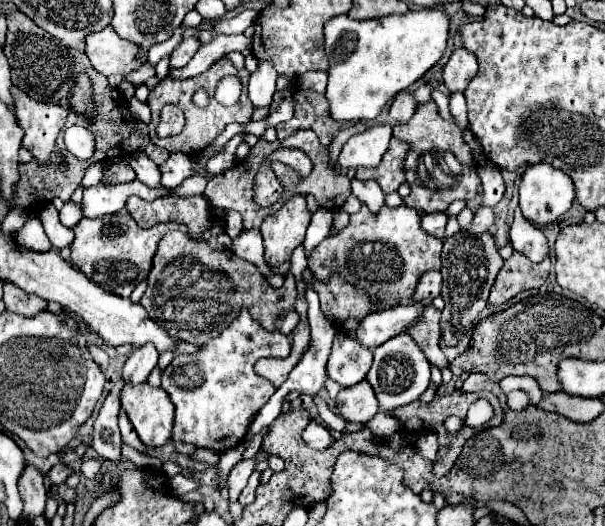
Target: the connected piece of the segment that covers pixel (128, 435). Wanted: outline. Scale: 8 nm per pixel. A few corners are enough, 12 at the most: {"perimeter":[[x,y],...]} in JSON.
{"perimeter":[[120,409],[118,421],[124,443],[140,453],[146,453],[144,443],[134,433],[130,419]]}

